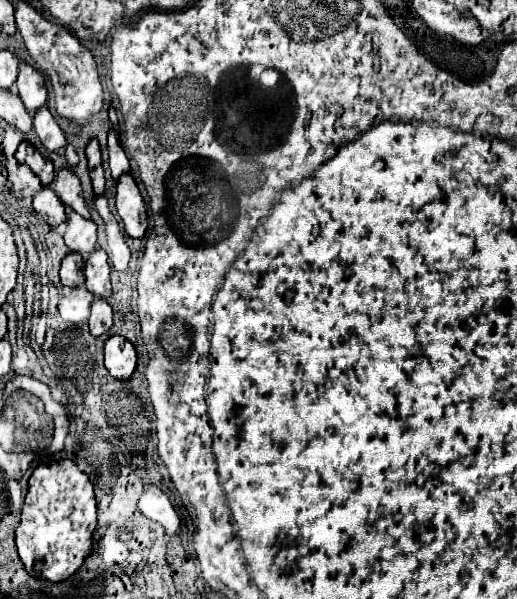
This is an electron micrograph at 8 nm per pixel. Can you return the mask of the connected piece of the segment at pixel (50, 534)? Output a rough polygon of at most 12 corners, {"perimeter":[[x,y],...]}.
{"perimeter":[[39,465],[17,527],[25,571],[69,579],[93,553],[95,493]]}

